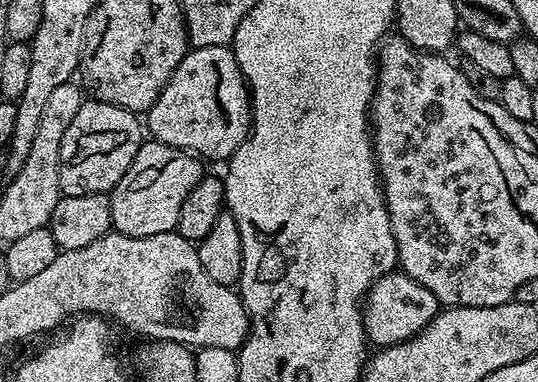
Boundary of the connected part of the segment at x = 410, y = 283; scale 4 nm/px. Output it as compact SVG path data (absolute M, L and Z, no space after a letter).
M397 269L373 281L371 291L363 300L362 310L365 331L370 333L371 342L382 348L398 345L426 329L426 325L430 325L430 321L442 310L442 304L434 293L430 293L430 289L426 289L426 285L418 285L418 281Z

